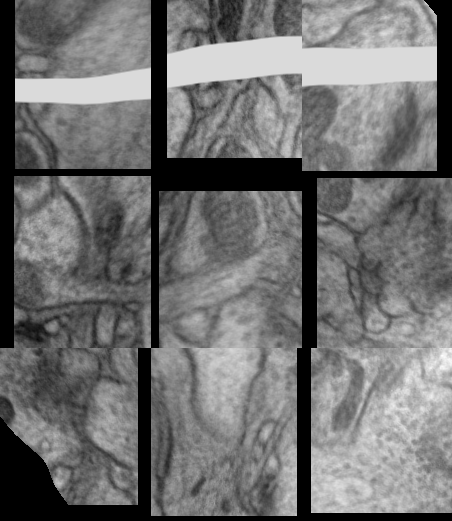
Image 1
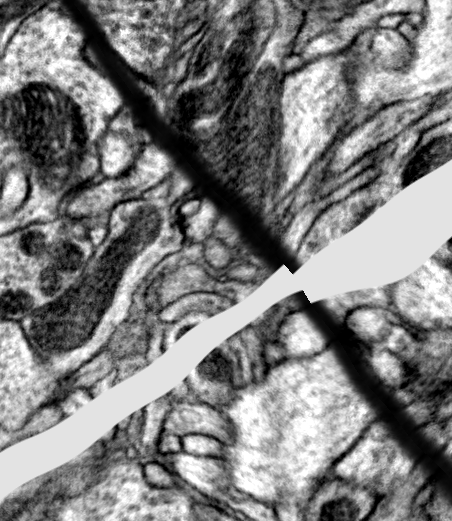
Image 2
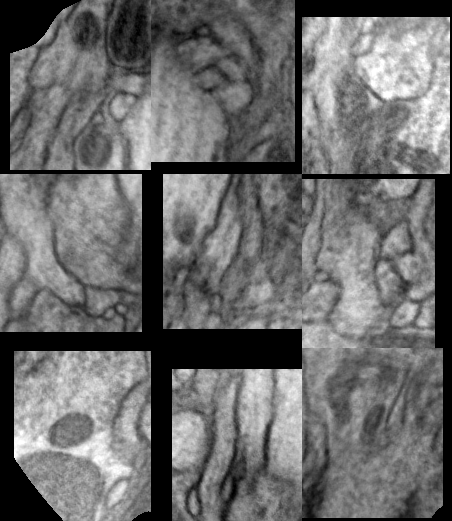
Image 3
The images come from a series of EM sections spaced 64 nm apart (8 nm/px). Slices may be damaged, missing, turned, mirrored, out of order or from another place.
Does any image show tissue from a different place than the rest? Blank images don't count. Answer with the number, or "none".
none

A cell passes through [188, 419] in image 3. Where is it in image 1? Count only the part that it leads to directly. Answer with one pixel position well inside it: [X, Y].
[115, 418]

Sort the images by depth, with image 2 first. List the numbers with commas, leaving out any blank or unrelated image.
2, 3, 1

